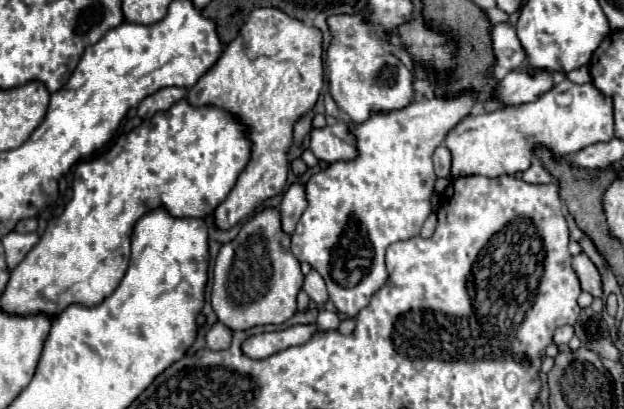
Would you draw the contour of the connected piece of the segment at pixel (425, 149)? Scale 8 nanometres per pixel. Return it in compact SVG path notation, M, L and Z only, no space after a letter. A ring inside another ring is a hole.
M464 92L456 98L432 98L414 100L406 108L390 112L372 112L362 124L350 124L350 134L356 138L358 156L348 162L332 162L328 168L312 174L306 182L308 208L296 224L292 234L292 252L300 262L310 262L320 272L328 286L328 294L338 312L346 316L358 316L366 308L372 296L388 280L384 266L384 252L390 244L410 240L420 234L430 210L430 194L434 190L436 174L432 168L432 154L444 142L446 134L472 110L480 100L474 92Z

